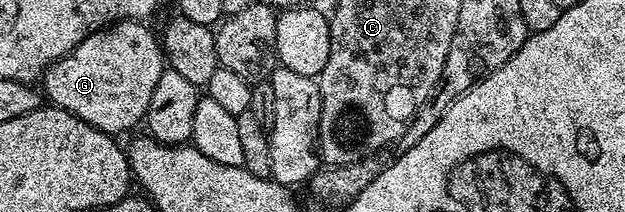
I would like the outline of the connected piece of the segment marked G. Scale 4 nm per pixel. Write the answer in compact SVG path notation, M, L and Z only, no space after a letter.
M126 19L85 38L70 54L53 62L42 75L40 86L45 97L53 105L111 136L119 136L137 123L139 125L145 119L152 91L166 68L161 43L157 35L153 35L145 26L139 19Z

